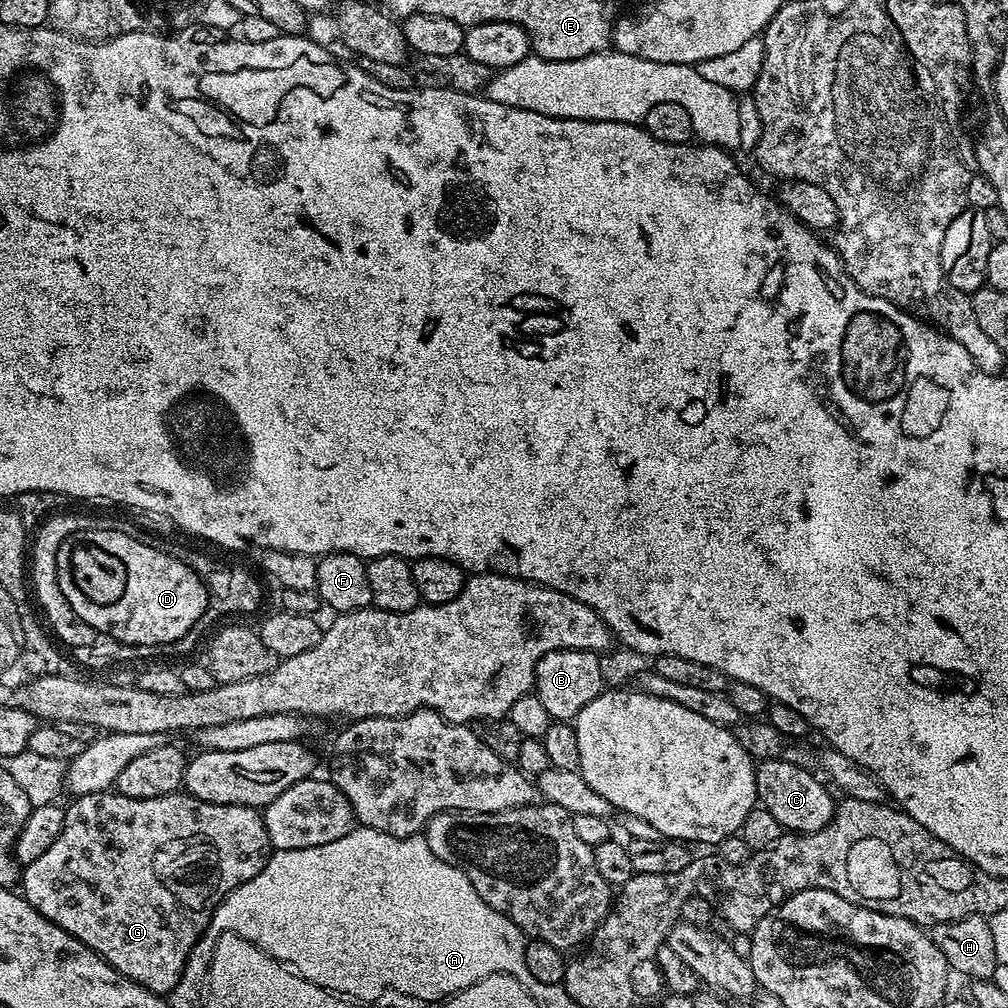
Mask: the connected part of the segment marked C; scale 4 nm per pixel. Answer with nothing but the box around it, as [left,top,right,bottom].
[756,760,837,834]

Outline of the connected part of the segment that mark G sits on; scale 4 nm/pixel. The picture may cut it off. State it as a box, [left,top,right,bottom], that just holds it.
[22,790,270,994]

